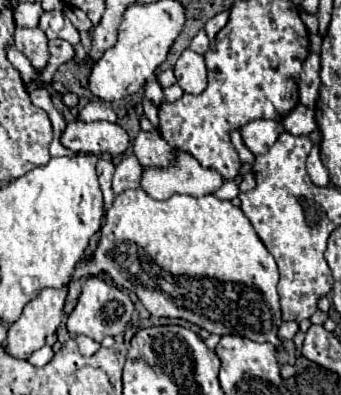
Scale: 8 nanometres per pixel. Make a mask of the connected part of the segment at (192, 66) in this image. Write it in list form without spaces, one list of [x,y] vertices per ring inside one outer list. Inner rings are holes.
[[[190,48],[182,52],[174,66],[178,86],[188,94],[200,94],[206,88],[206,64],[204,58]]]

